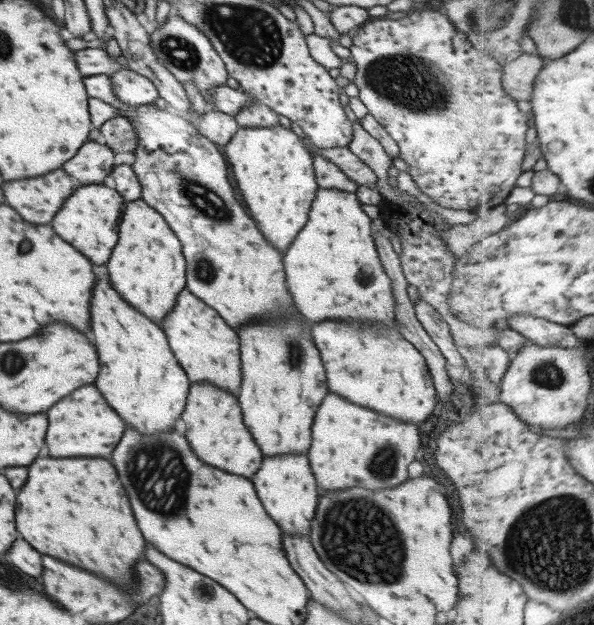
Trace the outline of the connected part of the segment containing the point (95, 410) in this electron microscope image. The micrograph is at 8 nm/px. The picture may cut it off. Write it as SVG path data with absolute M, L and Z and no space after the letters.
M86 384L62 397L62 401L48 408L48 429L46 429L46 449L50 457L102 457L108 459L114 445L118 443L124 423L114 415L114 411L104 403L100 393Z

